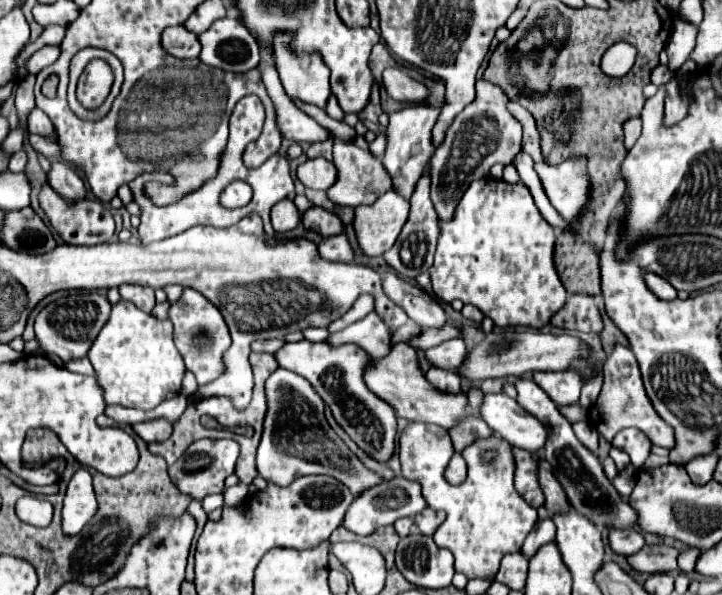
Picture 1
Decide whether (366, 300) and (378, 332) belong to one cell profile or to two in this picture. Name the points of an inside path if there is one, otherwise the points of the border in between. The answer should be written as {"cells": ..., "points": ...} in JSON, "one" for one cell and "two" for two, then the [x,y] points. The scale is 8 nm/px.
{"cells":"two","points":[[330,333],[340,332],[341,330],[344,330],[347,326],[350,326],[351,324],[358,322],[359,320],[365,319],[372,311],[374,311]]}

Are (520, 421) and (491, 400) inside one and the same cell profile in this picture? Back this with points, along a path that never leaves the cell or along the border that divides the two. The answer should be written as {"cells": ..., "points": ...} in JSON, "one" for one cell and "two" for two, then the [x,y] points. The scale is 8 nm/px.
{"cells":"one","points":[[504,412]]}

